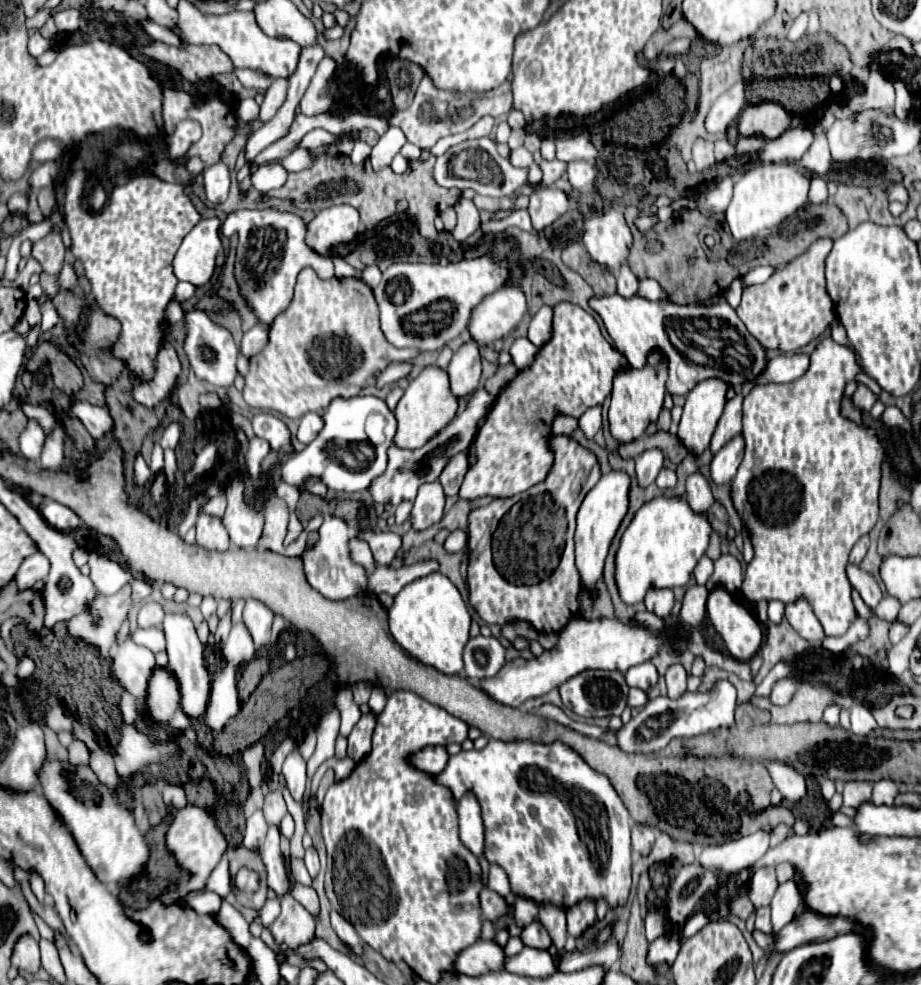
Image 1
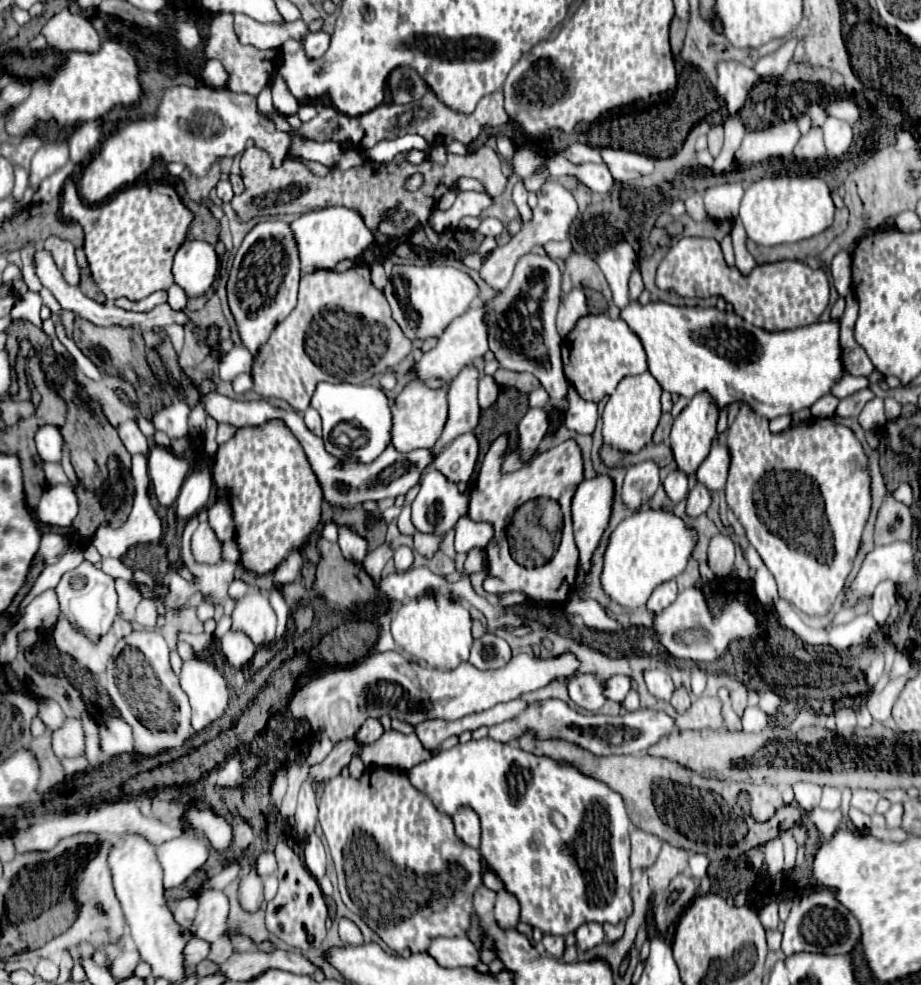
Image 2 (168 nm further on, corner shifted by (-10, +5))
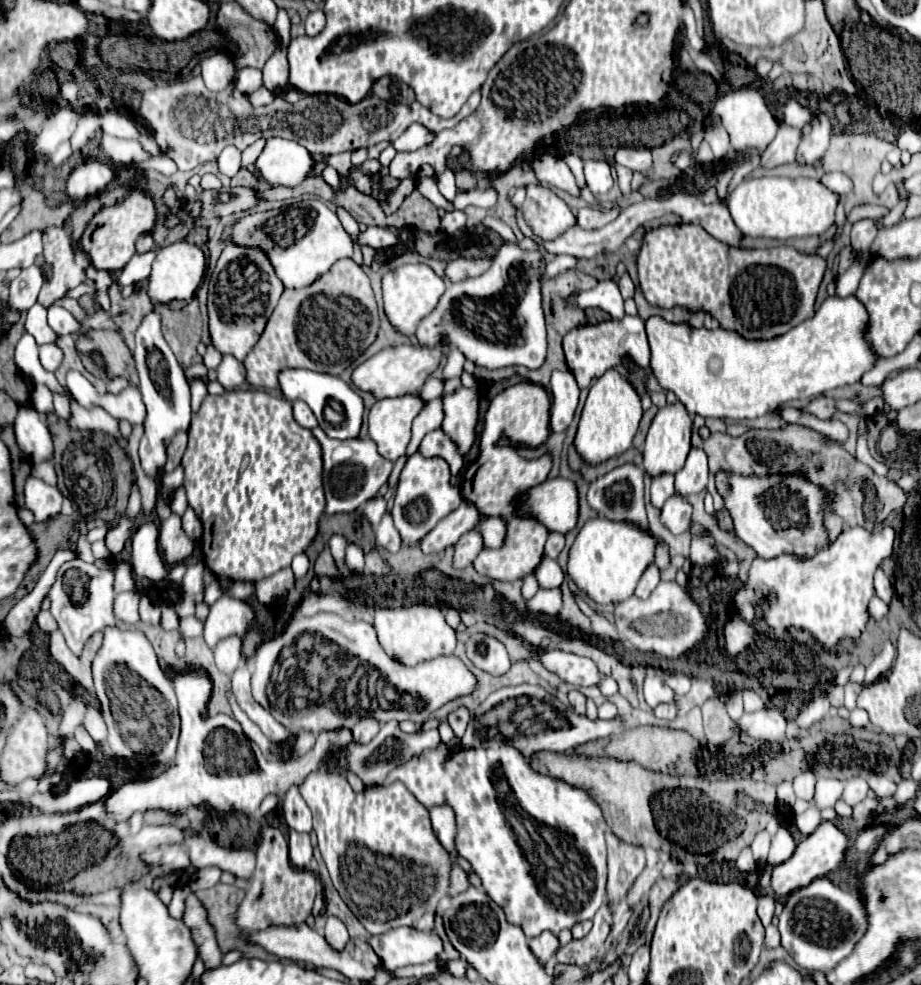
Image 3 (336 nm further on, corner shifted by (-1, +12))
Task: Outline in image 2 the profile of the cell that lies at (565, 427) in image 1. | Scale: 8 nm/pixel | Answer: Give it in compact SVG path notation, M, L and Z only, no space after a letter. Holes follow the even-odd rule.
M542 253L524 255L514 269L510 285L496 299L488 301L488 305L490 305L490 313L488 313L486 321L488 321L488 327L490 327L490 349L494 351L496 359L500 361L500 367L510 369L510 371L528 371L534 377L538 377L542 387L550 395L550 401L548 401L550 411L558 417L558 423L564 423L570 401L566 399L568 383L566 383L566 377L562 373L562 359L560 359L562 337L556 333L556 311L558 311L558 305L560 305L560 271L558 271L558 265ZM538 281L544 285L540 297L536 297L534 291L532 291L532 285L538 283Z

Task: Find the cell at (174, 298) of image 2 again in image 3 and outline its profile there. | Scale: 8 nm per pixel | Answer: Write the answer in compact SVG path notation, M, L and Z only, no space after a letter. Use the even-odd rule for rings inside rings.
M153 310L151 314L145 316L143 324L139 326L135 334L135 368L139 376L139 392L147 408L147 416L143 422L143 438L139 446L139 458L141 458L141 468L147 476L155 478L157 474L163 472L165 458L167 458L167 442L179 432L189 428L191 420L191 406L189 406L189 384L183 374L183 368L175 360L171 348L167 346L163 334L161 334L161 324L159 324L159 314Z

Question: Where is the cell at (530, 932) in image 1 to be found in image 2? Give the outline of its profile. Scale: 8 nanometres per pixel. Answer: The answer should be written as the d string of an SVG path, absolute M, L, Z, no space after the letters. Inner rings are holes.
M544 935L544 937L542 937L542 945L544 945L546 953L554 955L556 959L562 959L562 953L564 953L564 937Z

